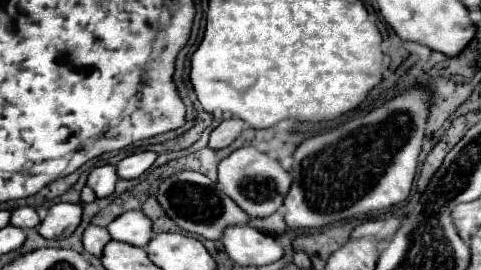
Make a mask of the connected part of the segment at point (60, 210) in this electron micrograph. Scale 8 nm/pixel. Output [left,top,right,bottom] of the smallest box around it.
[37,203,81,239]

